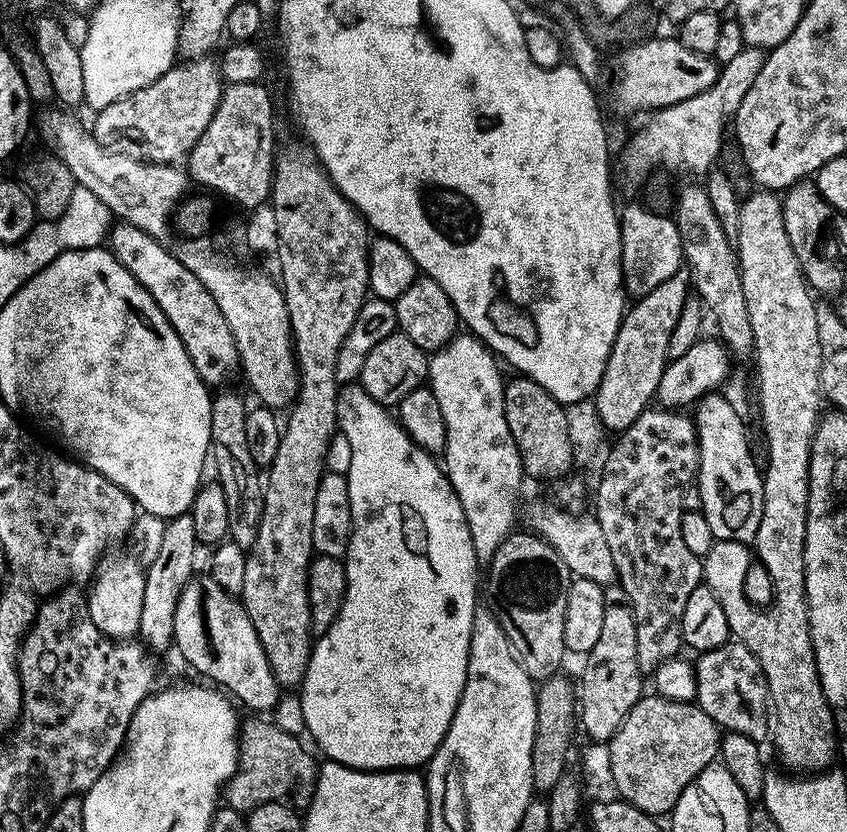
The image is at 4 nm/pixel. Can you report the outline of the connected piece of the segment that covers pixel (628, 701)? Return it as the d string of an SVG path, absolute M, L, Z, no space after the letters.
M605 587L604 597L609 603L602 622L602 634L594 650L587 652L585 660L588 661L578 679L578 724L592 742L611 740L645 691L645 677L638 662L638 630L632 608L625 602L624 589Z

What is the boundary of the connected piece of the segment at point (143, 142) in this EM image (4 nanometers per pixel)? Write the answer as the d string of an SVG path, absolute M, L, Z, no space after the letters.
M189 59L184 65L185 68L173 66L162 78L142 86L142 90L134 90L134 94L99 109L95 113L96 121L90 124L97 142L150 164L183 161L198 138L202 138L202 130L210 126L222 91L220 69L215 59Z

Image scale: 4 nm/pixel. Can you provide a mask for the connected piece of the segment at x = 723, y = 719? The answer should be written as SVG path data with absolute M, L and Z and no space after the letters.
M727 642L716 649L701 652L695 657L694 667L696 671L696 697L695 703L699 704L721 729L746 734L746 738L757 742L764 742L770 736L770 701L768 698L768 683L762 674L762 666L754 654L745 644L739 642Z

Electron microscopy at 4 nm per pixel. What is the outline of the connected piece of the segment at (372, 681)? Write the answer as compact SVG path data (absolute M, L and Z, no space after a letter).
M359 383L343 385L337 391L336 423L342 436L344 432L344 440L352 451L348 456L348 468L346 467L350 486L352 537L348 552L342 557L346 570L346 594L338 610L338 618L334 618L330 630L319 633L318 639L313 643L312 657L304 675L304 683L298 689L300 716L304 719L309 734L316 739L317 746L328 755L325 757L331 763L344 764L347 768L359 768L362 772L416 770L427 765L432 759L442 738L446 738L446 730L450 730L450 722L464 693L474 610L478 606L476 600L478 561L474 542L470 538L470 526L466 526L466 514L462 510L462 502L458 502L458 494L449 482L441 461L433 453L419 448L410 438L410 434L400 425L399 419L388 412L391 411L385 405L374 402L374 398L370 398L370 394L366 394L366 390L360 387Z

